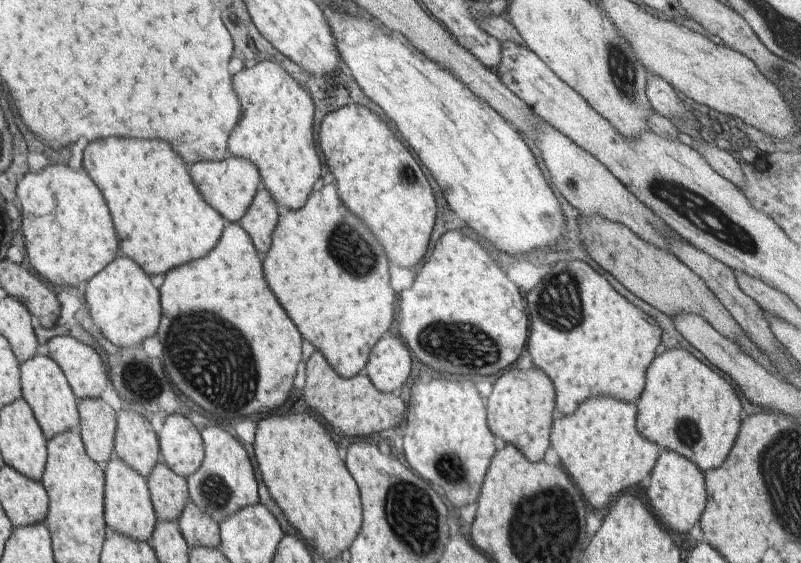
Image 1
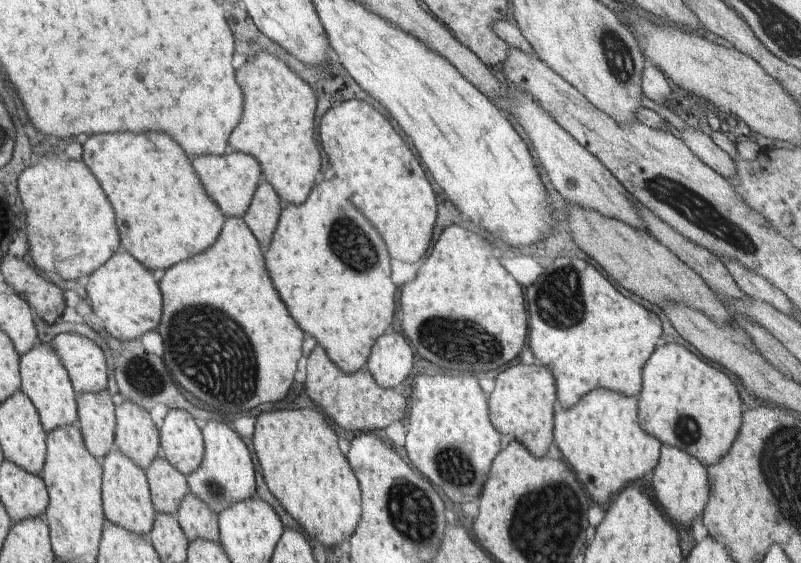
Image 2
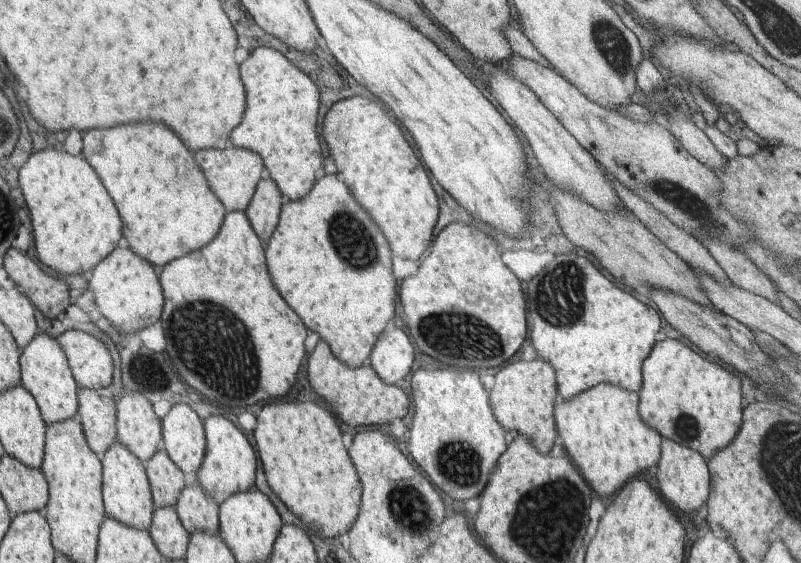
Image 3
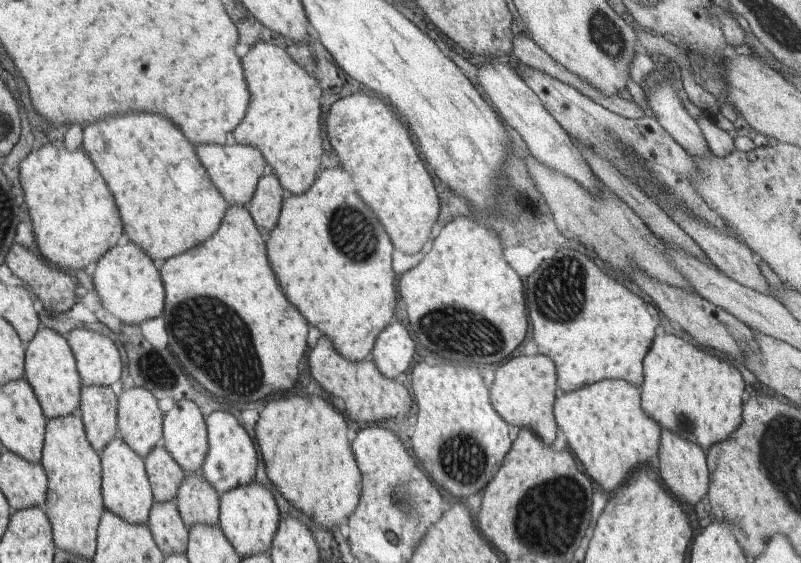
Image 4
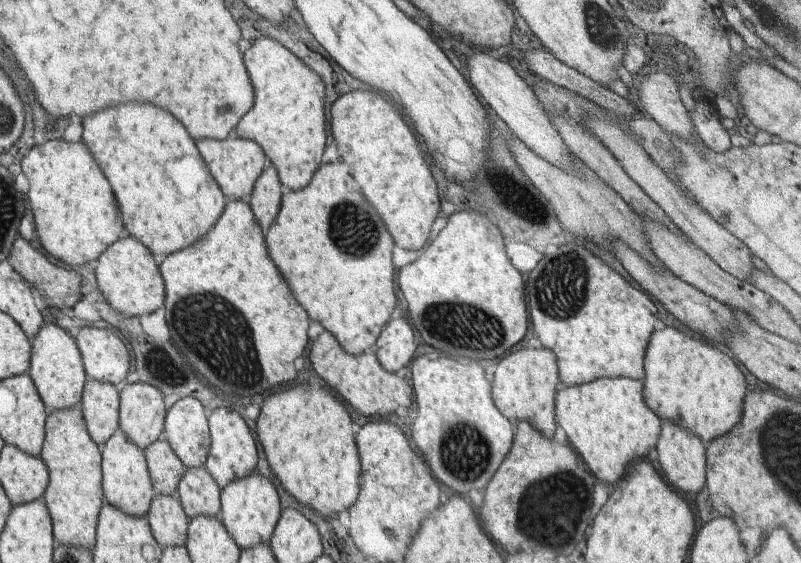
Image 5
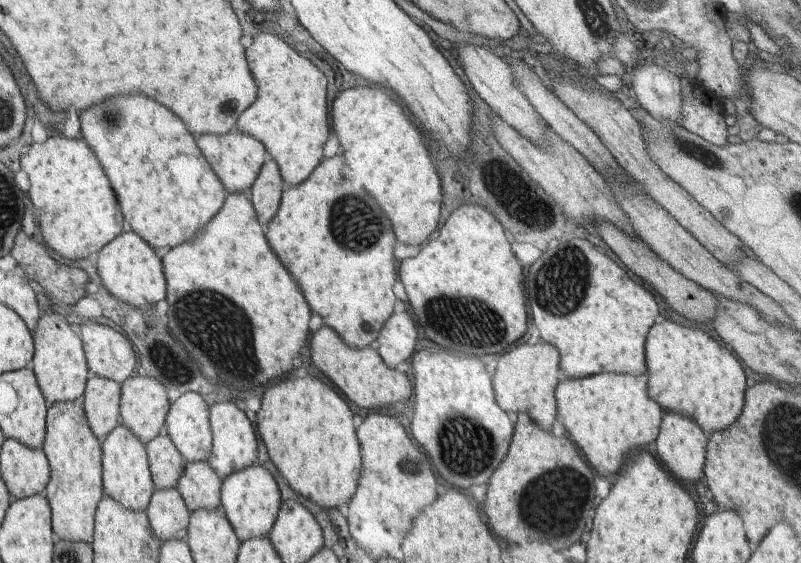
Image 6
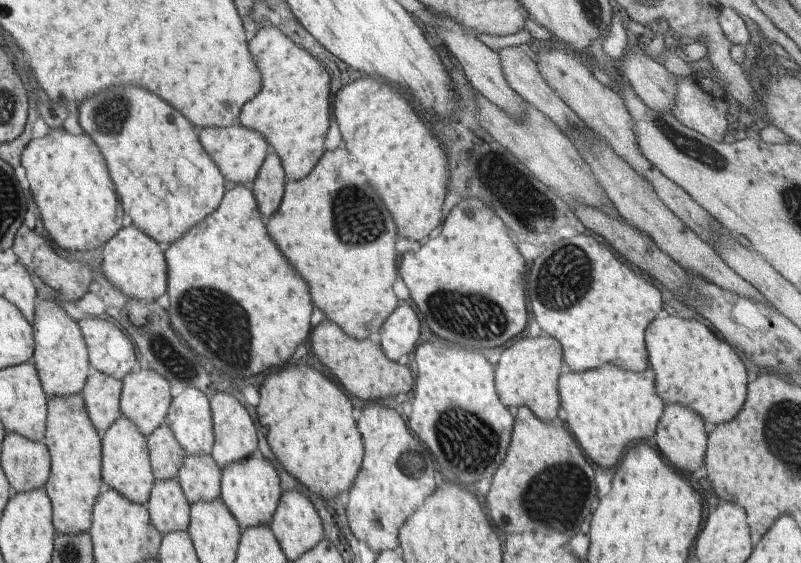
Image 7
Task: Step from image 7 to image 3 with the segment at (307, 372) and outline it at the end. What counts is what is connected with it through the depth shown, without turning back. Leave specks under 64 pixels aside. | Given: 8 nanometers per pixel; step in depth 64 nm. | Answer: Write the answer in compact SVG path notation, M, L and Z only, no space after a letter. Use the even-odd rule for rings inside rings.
M301 400L295 403L286 403L284 401L272 403L271 405L264 406L263 410L257 414L257 424L253 431L254 438L256 439L256 448L260 453L262 460L265 479L270 488L276 493L276 496L284 502L284 504L294 513L302 522L308 525L311 535L316 534L323 539L338 539L340 534L350 532L350 528L355 524L355 520L359 516L360 503L361 503L361 482L359 479L358 470L352 462L351 456L348 456L344 444L342 444L342 432L340 426L336 422L337 416L334 412L328 410L326 406L318 406L312 402L302 402Z

